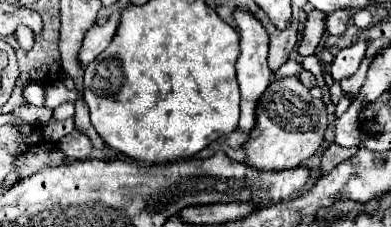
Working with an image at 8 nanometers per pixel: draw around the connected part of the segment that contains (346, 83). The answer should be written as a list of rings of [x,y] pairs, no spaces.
[[[364,58],[361,66],[359,66],[359,70],[352,77],[340,81],[343,94],[351,94],[353,100],[357,98],[357,94],[359,94],[359,90],[365,82],[367,68],[369,68],[370,64],[370,58]]]

